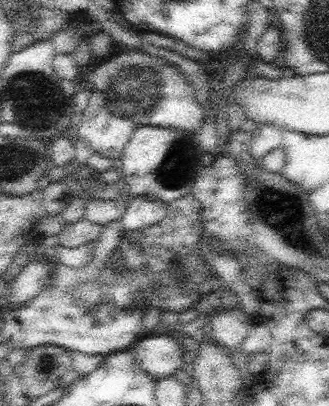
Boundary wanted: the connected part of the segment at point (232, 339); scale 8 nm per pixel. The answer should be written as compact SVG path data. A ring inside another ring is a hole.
M242 308L226 309L208 318L210 336L226 350L239 350L254 319Z

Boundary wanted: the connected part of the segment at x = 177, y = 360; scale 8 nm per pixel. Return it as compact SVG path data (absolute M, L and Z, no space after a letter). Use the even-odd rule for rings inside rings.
M143 334L131 349L140 368L152 378L172 376L185 363L182 357L182 344L172 336Z

